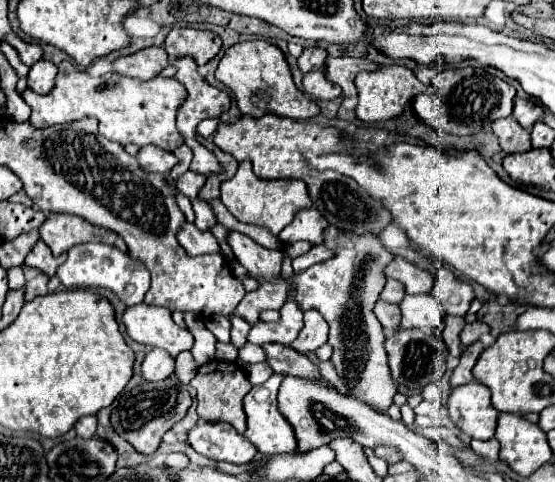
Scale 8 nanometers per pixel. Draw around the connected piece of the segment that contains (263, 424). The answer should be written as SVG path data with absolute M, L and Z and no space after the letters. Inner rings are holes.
M271 375L263 385L253 387L245 399L243 399L243 411L247 415L247 429L245 437L257 447L263 455L277 455L277 453L291 453L297 447L293 427L287 423L287 419L277 411L277 391L281 385L283 375Z

